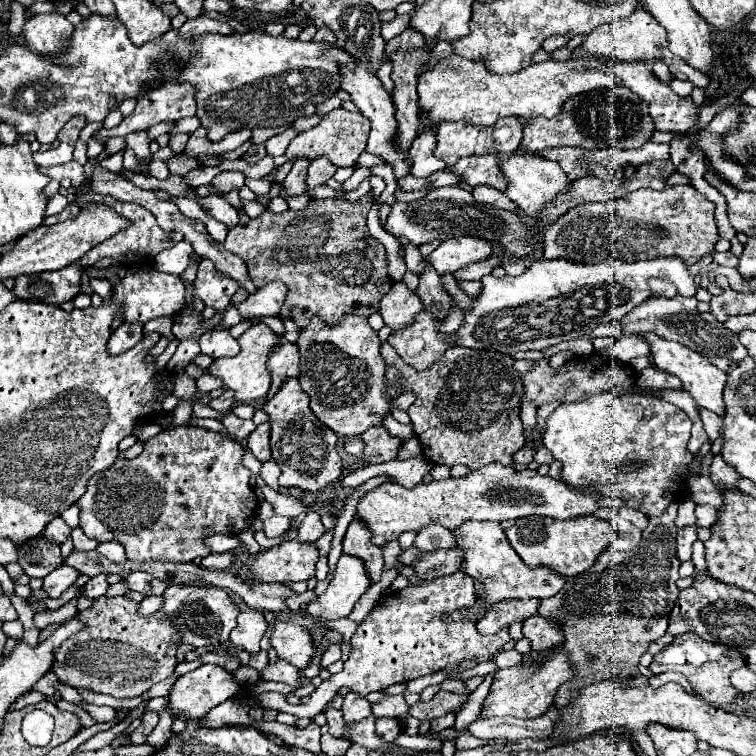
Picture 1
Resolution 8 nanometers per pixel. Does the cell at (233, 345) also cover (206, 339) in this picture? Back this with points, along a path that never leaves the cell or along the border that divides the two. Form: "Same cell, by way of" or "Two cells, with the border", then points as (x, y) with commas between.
Same cell, by way of (206, 344)

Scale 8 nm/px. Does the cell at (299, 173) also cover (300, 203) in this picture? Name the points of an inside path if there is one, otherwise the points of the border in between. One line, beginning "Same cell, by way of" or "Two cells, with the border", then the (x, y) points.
Two cells, with the border (282, 183), (283, 186), (285, 186), (285, 192), (287, 192), (287, 196), (289, 197), (297, 197), (307, 193)

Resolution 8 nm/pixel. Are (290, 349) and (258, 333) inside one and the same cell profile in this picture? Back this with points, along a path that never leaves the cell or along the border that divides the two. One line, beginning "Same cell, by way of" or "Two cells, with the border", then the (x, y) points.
Two cells, with the border (266, 398), (266, 395), (269, 393), (272, 384), (272, 376), (269, 372), (269, 369), (267, 368), (267, 360), (268, 357), (279, 347), (279, 337)

